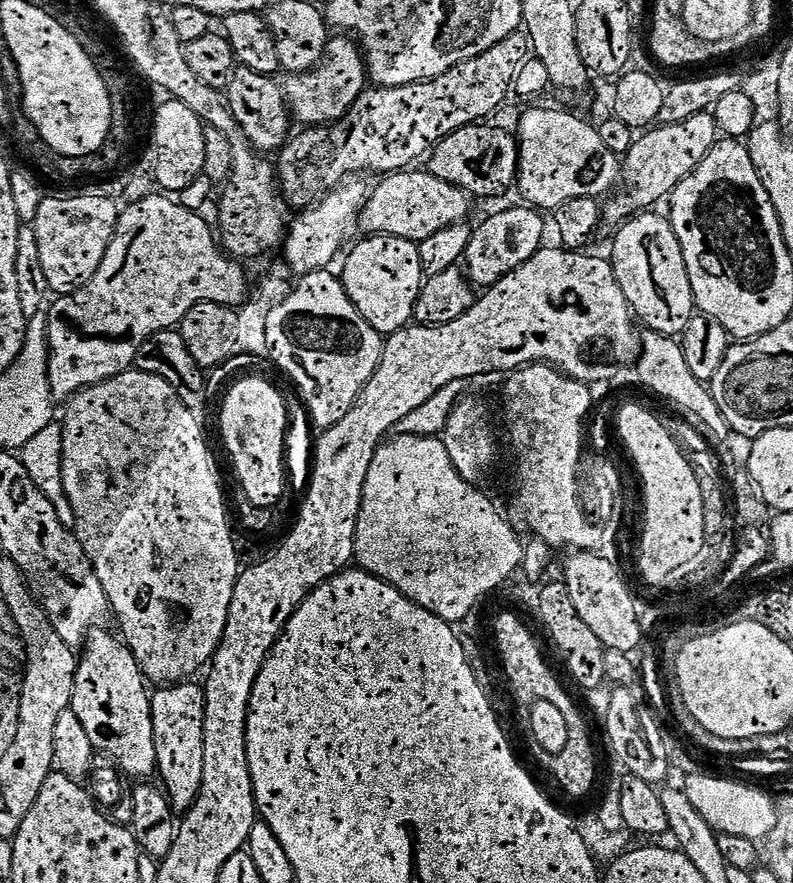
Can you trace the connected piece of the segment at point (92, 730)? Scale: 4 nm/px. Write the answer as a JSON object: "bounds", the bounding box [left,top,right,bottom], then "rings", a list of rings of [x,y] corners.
{"bounds":[70,630,158,778],"rings":[[[108,630],[97,631],[83,649],[76,669],[70,711],[78,718],[78,722],[82,722],[82,730],[86,730],[86,738],[90,738],[95,751],[113,756],[117,760],[115,763],[119,771],[125,777],[152,778],[148,776],[155,777],[158,769],[156,766],[156,735],[152,725],[154,704],[150,699],[150,688],[148,692],[147,686],[144,685],[144,676],[140,673],[142,665],[136,659],[136,655],[132,653],[132,649],[128,647],[127,643],[119,639],[116,641],[110,633],[111,631]]]}

